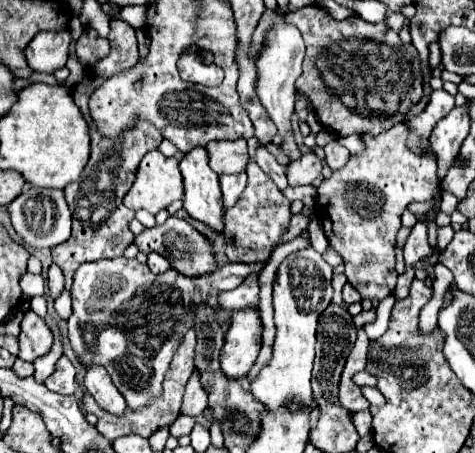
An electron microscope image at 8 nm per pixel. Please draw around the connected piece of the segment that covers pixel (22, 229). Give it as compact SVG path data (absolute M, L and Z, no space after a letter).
M26 187L10 205L10 219L18 235L30 245L30 247L54 247L70 237L72 227L72 213L64 201L62 189L40 189L40 187Z

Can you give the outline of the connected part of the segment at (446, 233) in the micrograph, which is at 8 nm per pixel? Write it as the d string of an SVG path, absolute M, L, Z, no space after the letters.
M438 227L438 241L436 241L436 249L442 251L454 237L454 231L452 227Z

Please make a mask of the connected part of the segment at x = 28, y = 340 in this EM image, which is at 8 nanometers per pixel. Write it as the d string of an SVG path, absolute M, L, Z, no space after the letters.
M26 311L22 319L22 331L20 331L20 353L18 357L22 361L34 361L36 357L50 351L54 343L54 335L50 327L46 325L44 317L36 315L34 311Z

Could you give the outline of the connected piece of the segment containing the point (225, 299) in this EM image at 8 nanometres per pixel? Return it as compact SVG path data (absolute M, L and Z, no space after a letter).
M250 275L236 289L222 291L218 303L224 309L230 309L230 311L240 311L240 309L246 309L246 307L256 307L258 305L258 277Z

